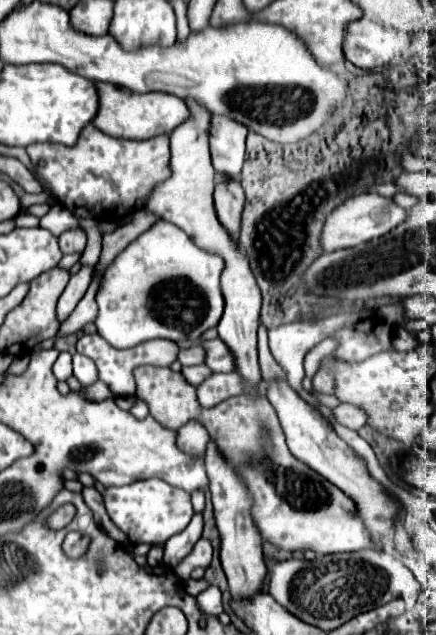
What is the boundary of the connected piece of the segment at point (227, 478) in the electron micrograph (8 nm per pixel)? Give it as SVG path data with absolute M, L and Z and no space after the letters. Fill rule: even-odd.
M212 440L208 442L208 450L206 450L206 474L210 478L216 526L220 530L220 538L222 538L220 560L222 560L222 568L224 568L228 584L230 584L232 598L250 598L254 594L260 594L268 568L266 568L266 562L262 556L262 538L250 516L252 500L250 500L250 494L248 494L244 482L240 480L240 476L222 458L222 454L218 452L218 448Z

